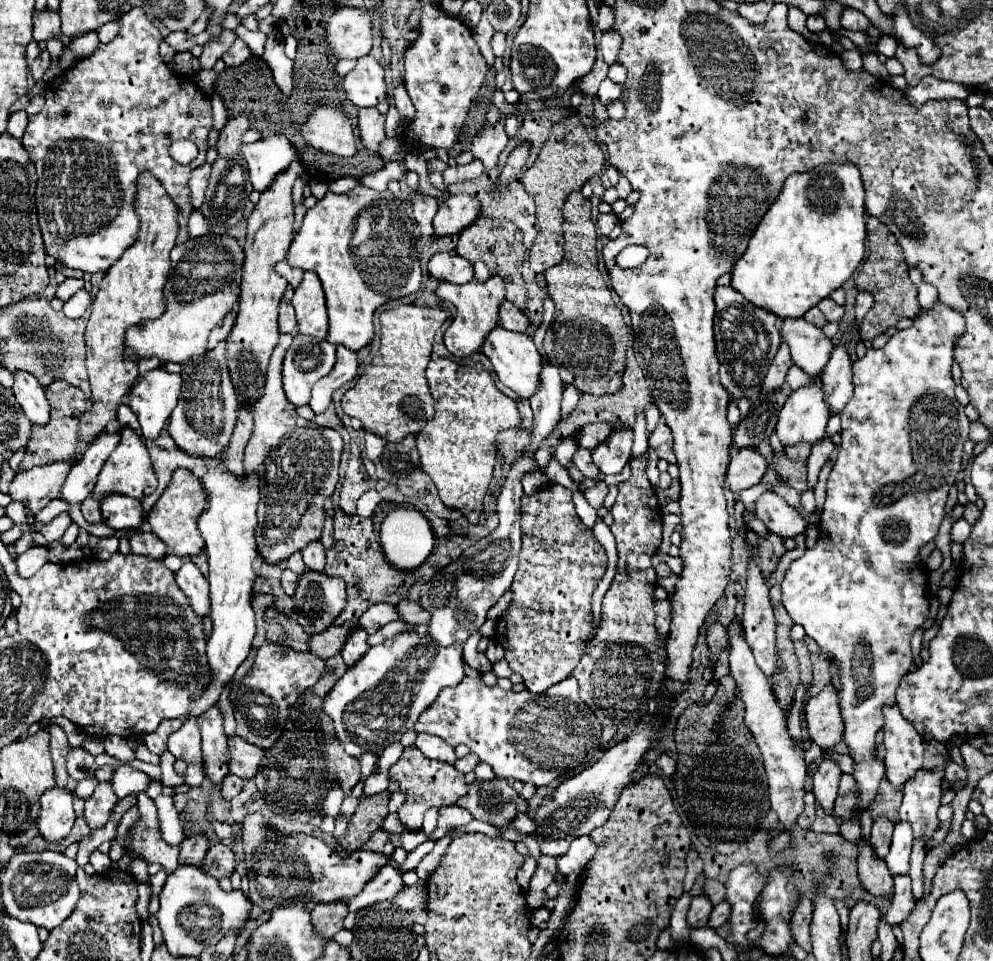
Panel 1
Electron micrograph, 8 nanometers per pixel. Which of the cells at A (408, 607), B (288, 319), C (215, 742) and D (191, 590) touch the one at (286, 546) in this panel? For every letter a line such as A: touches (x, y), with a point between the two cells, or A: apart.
A: apart
B: touches (287, 333)
C: apart
D: apart

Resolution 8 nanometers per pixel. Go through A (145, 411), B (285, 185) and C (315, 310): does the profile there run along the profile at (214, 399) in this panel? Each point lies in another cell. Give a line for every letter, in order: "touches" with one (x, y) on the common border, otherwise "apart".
A: touches (177, 400)
B: touches (226, 363)
C: apart

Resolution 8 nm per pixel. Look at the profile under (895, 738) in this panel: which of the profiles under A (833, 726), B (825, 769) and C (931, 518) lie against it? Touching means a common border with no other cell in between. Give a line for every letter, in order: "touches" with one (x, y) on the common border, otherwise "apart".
A: apart
B: apart
C: touches (884, 714)

